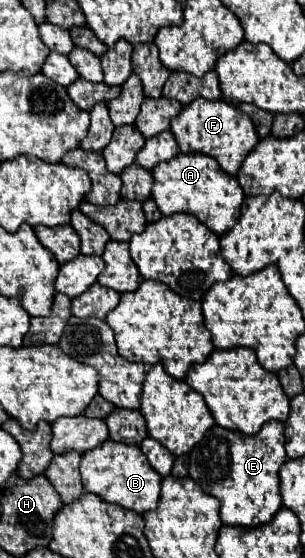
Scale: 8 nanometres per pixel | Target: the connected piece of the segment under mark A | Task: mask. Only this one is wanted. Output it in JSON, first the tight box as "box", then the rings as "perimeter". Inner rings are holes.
{"box":[153,154,245,234],"perimeter":[[[177,154],[167,162],[161,162],[153,168],[153,200],[165,216],[175,212],[187,212],[199,218],[209,230],[215,234],[223,234],[233,228],[237,222],[237,214],[241,210],[241,202],[245,198],[241,186],[237,186],[237,178],[221,170],[219,162],[213,156],[205,154]]]}

